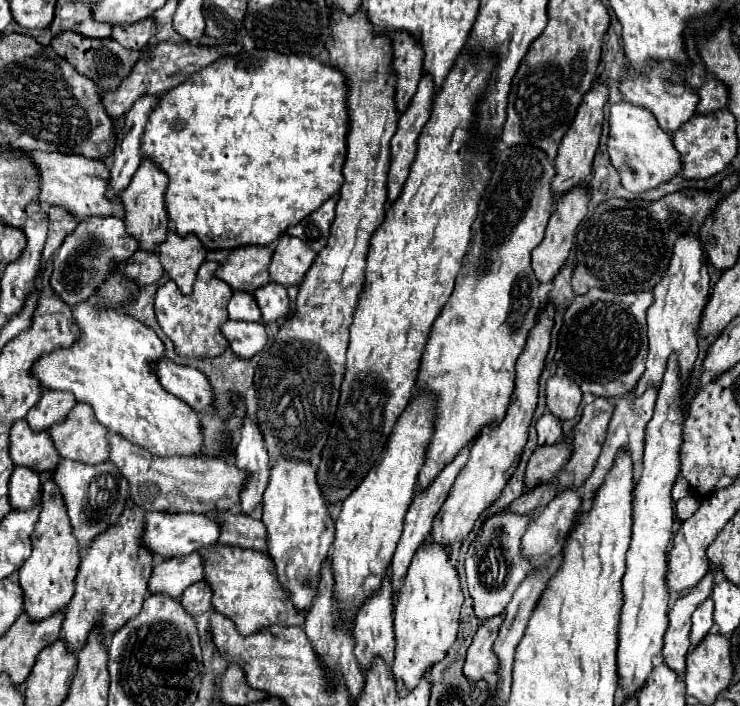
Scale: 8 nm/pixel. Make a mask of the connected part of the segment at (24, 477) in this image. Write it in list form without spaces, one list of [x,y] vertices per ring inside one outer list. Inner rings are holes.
[[[16,467],[10,477],[12,509],[32,509],[40,501],[40,473],[34,469]]]

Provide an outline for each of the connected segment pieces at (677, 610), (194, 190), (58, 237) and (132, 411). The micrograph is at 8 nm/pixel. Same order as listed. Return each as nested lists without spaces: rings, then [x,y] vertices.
[[[716,569],[710,571],[688,595],[680,597],[668,613],[670,625],[664,635],[662,653],[664,653],[666,665],[680,675],[684,675],[684,671],[686,671],[686,655],[690,649],[690,627],[692,627],[690,617],[696,611],[696,605],[700,605],[702,601],[712,597],[716,573],[718,573]]]
[[[254,49],[240,55],[226,55],[208,65],[206,69],[194,73],[176,89],[162,95],[160,105],[152,111],[152,117],[146,125],[146,133],[142,137],[142,155],[156,161],[170,177],[166,191],[166,209],[170,219],[176,225],[178,235],[194,233],[200,237],[206,249],[234,249],[242,245],[272,245],[278,235],[282,235],[288,227],[298,225],[304,217],[314,213],[328,201],[334,193],[340,191],[342,181],[342,165],[346,161],[346,135],[350,129],[348,117],[348,79],[340,69],[332,69],[332,65],[322,63],[308,55],[284,55],[274,49]]]
[[[50,207],[48,209],[48,239],[44,247],[44,263],[58,251],[58,247],[64,243],[64,239],[76,229],[76,219],[70,213],[64,213],[64,209]]]
[[[90,301],[74,309],[74,319],[82,329],[80,341],[70,349],[46,353],[36,365],[34,375],[46,389],[70,391],[78,401],[90,403],[96,419],[108,429],[126,437],[132,445],[156,457],[194,457],[202,453],[204,435],[198,413],[168,393],[156,375],[154,365],[164,359],[164,343],[138,319],[124,311],[96,311]]]

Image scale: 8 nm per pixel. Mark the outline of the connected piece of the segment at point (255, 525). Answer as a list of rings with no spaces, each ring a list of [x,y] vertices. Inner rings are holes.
[[[230,511],[216,513],[216,519],[222,525],[220,541],[222,545],[240,545],[244,549],[256,549],[268,555],[268,533],[262,521],[252,519],[250,515],[236,515]]]

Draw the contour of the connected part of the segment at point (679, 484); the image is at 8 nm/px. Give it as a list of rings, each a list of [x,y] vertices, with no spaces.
[[[679,476],[672,488],[672,498],[674,501],[687,496],[690,493],[690,485],[687,480]]]

